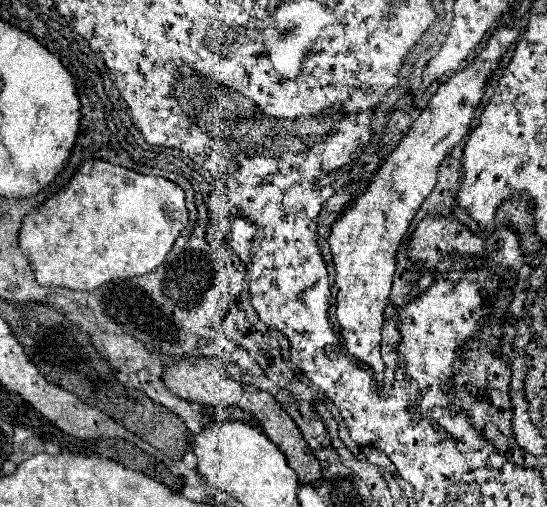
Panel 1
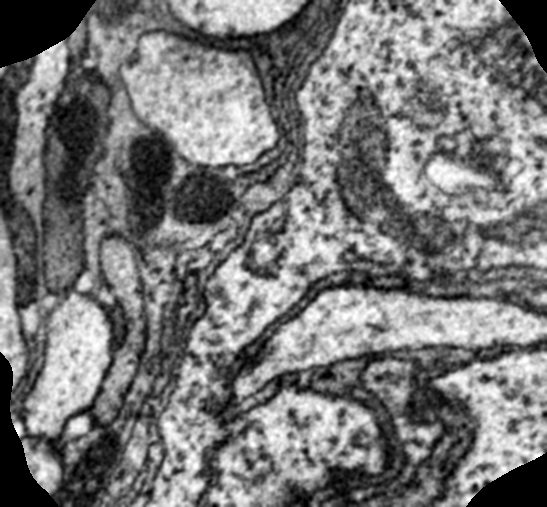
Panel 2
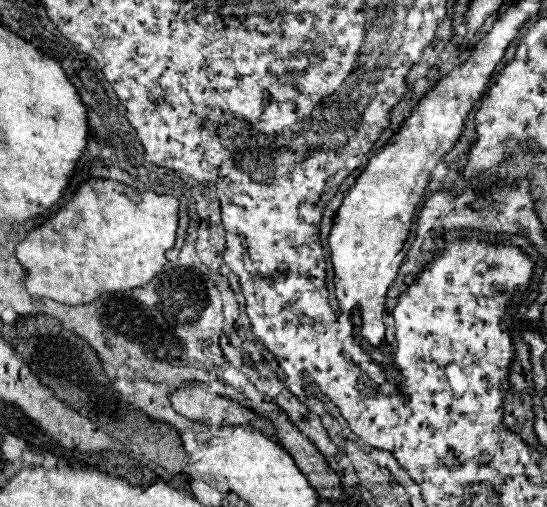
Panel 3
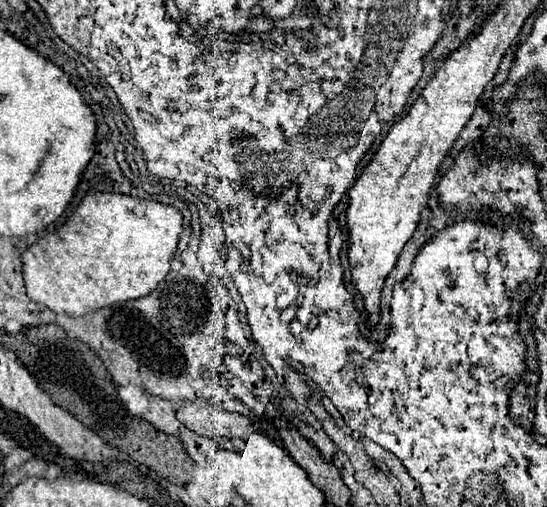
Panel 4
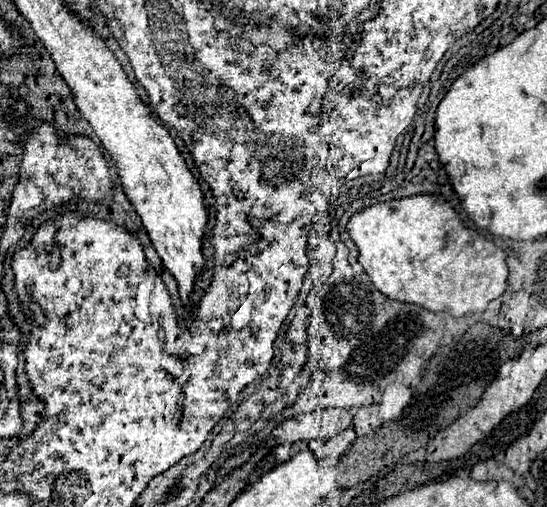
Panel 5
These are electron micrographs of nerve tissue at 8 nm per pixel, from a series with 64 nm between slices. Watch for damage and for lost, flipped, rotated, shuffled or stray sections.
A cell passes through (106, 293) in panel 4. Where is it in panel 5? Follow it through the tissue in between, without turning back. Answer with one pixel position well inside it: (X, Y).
(416, 251)

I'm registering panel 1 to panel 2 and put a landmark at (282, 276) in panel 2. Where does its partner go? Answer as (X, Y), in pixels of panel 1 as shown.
(297, 258)

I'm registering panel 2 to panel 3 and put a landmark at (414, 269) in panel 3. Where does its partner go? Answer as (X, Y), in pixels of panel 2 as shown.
(328, 378)

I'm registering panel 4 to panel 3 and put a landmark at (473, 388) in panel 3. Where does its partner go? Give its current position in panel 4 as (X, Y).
(472, 382)

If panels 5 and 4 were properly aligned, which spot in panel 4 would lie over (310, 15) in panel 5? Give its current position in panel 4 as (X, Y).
(239, 37)

